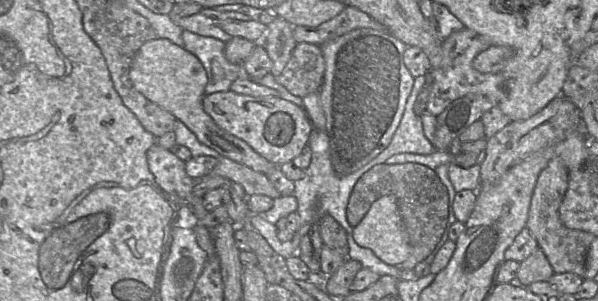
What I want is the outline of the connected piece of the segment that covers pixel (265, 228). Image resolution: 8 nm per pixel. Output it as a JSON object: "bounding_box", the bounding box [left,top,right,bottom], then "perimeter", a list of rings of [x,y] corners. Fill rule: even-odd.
{"bounding_box":[250,129,402,281],"perimeter":[[[313,129],[309,137],[308,146],[311,149],[311,162],[308,168],[305,169],[304,176],[294,182],[293,194],[290,196],[280,196],[275,198],[273,200],[272,207],[266,212],[252,214],[250,217],[252,226],[267,241],[275,253],[286,259],[297,254],[301,238],[309,231],[312,224],[319,223],[323,216],[330,215],[344,228],[346,232],[349,259],[359,261],[363,268],[372,270],[380,277],[388,275],[395,277],[400,281],[400,274],[402,273],[402,270],[397,266],[384,263],[373,253],[372,250],[360,247],[355,243],[353,238],[353,228],[350,226],[346,218],[346,208],[354,185],[361,176],[372,169],[373,166],[377,165],[377,163],[374,164],[372,162],[370,165],[366,164],[361,169],[350,175],[339,177],[335,174],[332,167],[329,141],[326,132]],[[292,212],[297,212],[299,215],[298,229],[293,234],[291,241],[281,242],[277,238],[278,229],[275,224],[280,218],[286,217]]]}

